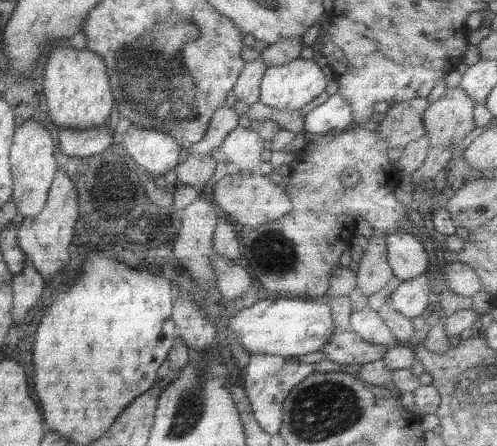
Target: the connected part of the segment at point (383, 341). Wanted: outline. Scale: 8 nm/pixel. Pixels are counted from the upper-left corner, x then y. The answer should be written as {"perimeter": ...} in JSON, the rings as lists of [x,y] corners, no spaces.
{"perimeter":[[[364,306],[349,314],[349,326],[361,340],[387,349],[399,344],[391,334],[388,326],[379,318],[376,311]]]}

